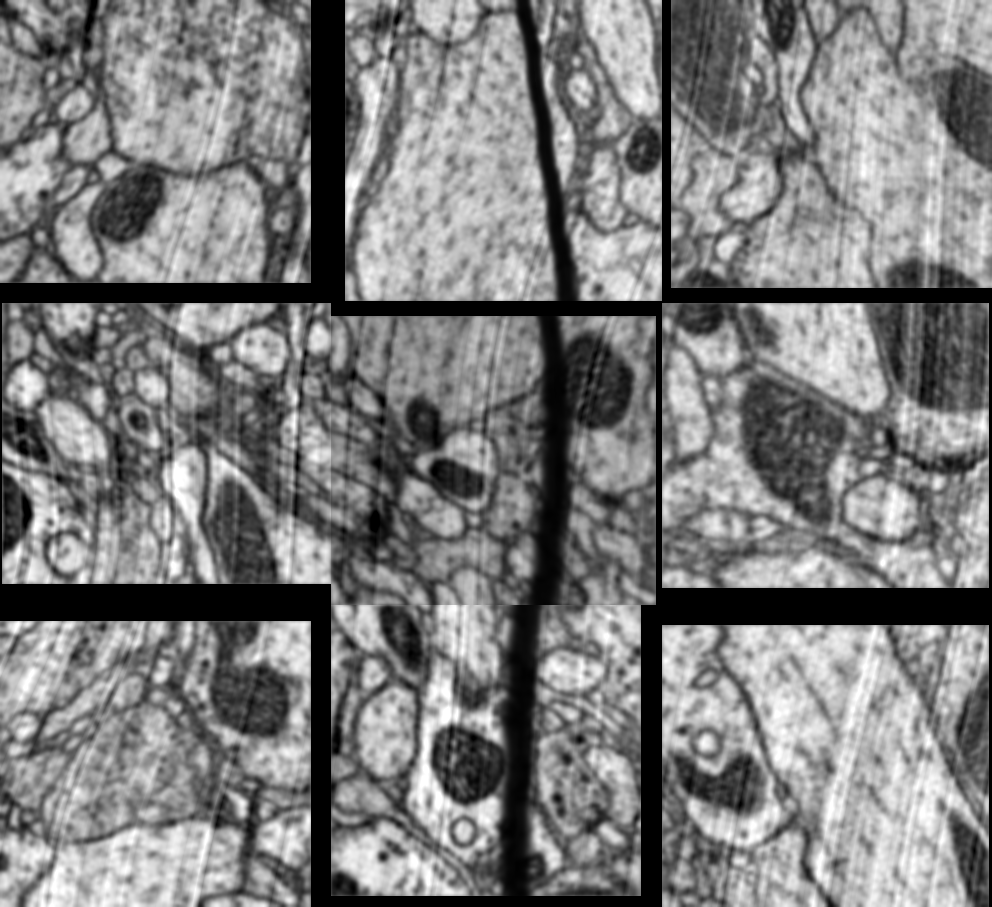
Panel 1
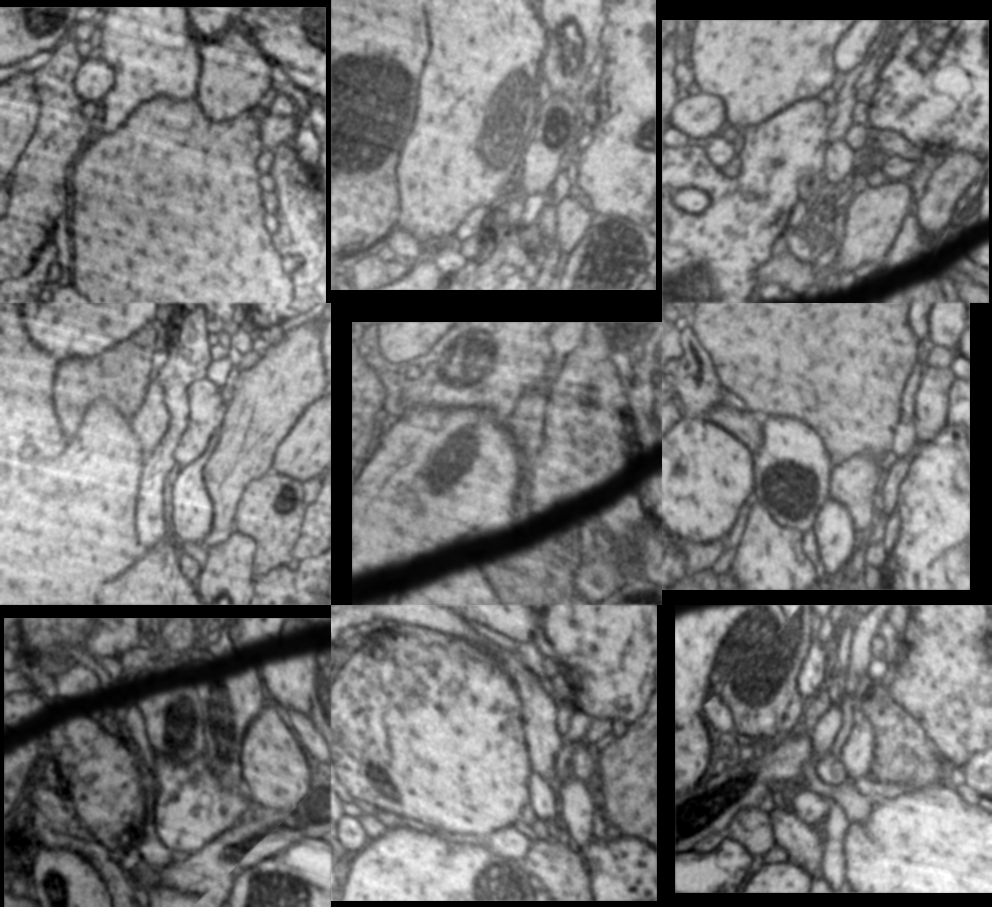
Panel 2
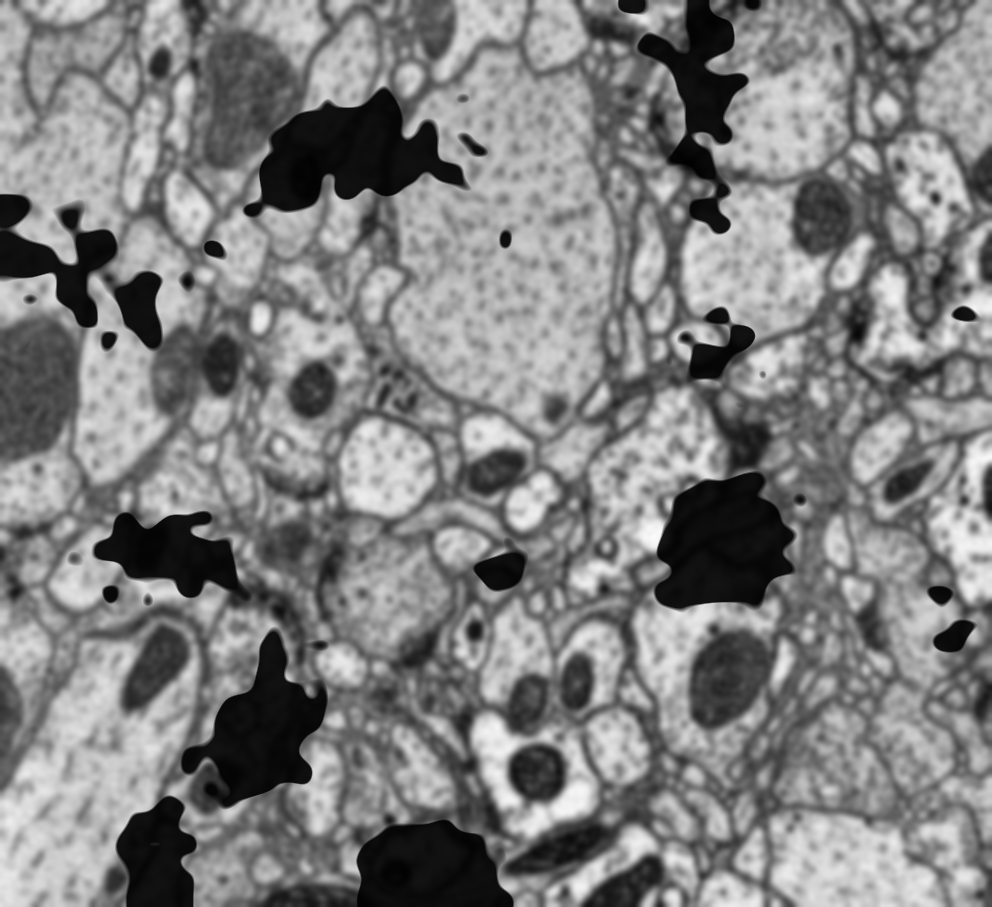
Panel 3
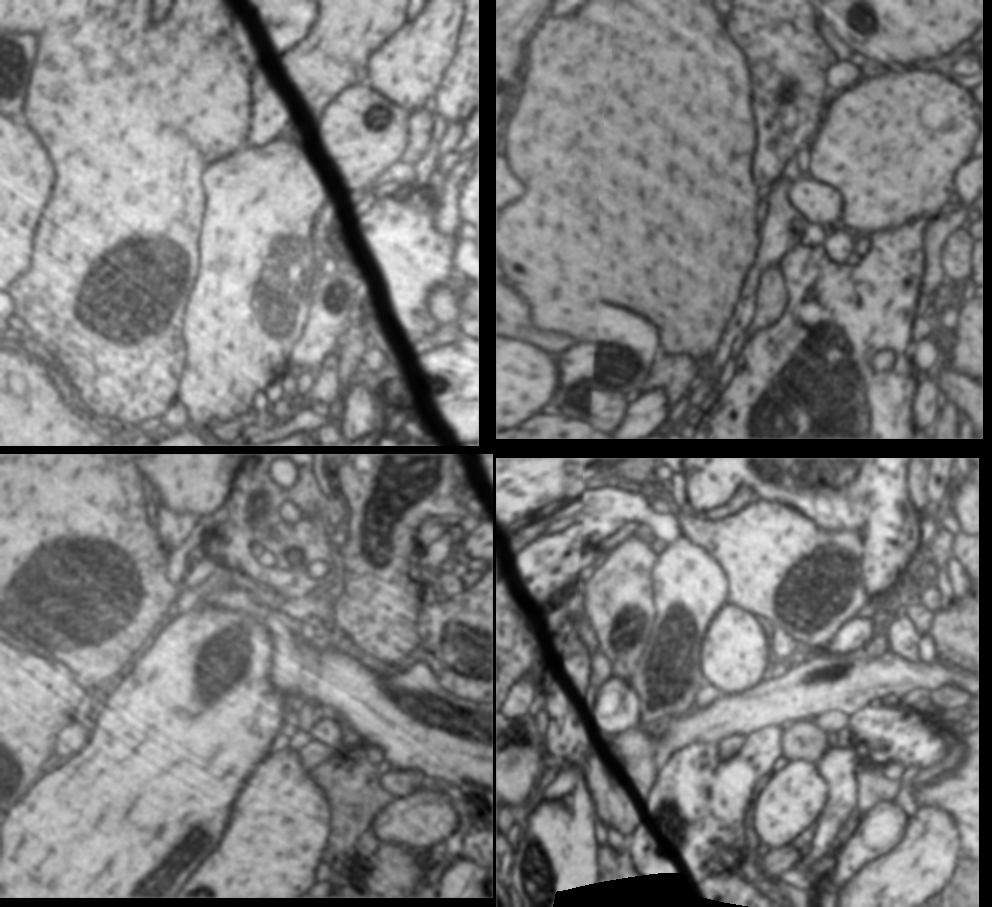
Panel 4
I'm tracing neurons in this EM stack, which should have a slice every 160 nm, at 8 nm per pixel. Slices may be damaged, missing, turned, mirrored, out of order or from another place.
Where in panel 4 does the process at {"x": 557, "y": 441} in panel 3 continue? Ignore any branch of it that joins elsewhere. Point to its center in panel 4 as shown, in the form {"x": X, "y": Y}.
{"x": 675, "y": 372}

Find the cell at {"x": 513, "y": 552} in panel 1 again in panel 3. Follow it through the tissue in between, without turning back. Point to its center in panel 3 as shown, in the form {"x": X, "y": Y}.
{"x": 459, "y": 548}

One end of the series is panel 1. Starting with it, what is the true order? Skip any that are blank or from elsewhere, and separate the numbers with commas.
1, 3, 2, 4

